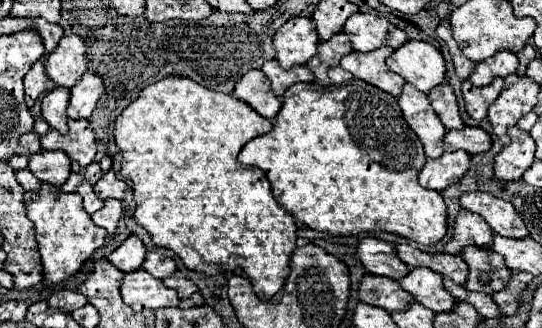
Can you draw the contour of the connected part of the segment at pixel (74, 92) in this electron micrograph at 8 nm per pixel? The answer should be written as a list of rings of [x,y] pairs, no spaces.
[[[84,73],[82,79],[70,87],[70,103],[68,103],[68,117],[70,119],[88,119],[104,93],[102,79],[94,73]]]

